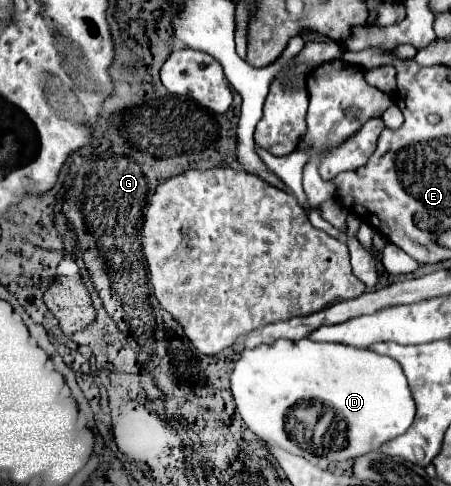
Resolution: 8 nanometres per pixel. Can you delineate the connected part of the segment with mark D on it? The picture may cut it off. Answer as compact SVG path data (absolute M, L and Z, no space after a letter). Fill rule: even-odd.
M277 339L271 345L263 343L255 349L243 349L231 371L231 395L237 413L257 437L261 437L267 443L275 443L293 455L301 455L313 463L317 463L319 459L327 459L331 463L347 461L355 459L355 455L365 455L365 451L379 449L381 443L405 433L415 417L415 401L401 365L395 359L377 355L371 349L351 347L345 343L317 343L311 339L299 339L299 341ZM297 399L325 399L325 405L329 407L329 417L333 413L329 427L313 431L305 429L307 435L303 439L295 435L295 431L291 431L287 425L285 407L293 407Z

